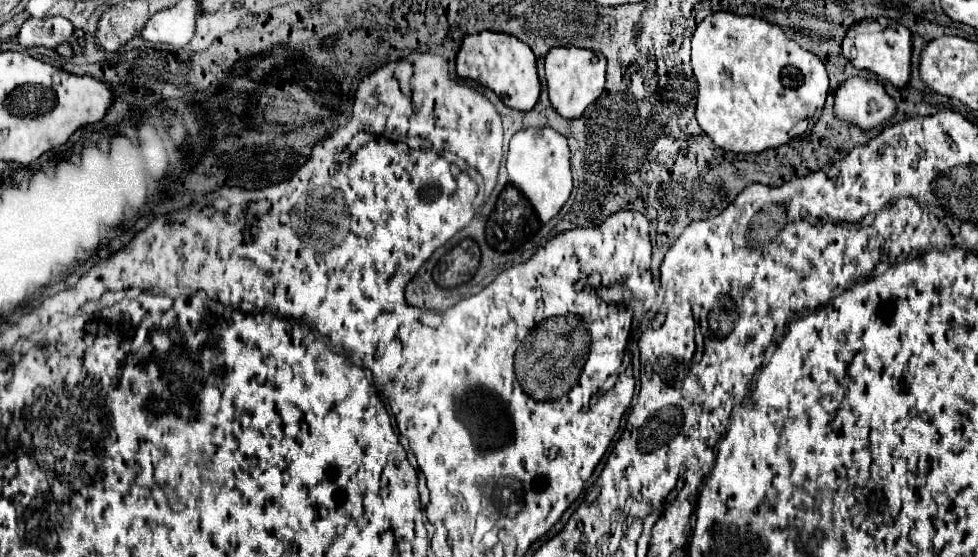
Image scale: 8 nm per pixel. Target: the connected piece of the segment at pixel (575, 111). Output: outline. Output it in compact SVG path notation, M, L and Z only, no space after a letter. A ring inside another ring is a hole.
M553 47L545 57L545 73L549 81L549 99L557 113L565 119L577 119L605 89L607 61L603 53L579 47Z

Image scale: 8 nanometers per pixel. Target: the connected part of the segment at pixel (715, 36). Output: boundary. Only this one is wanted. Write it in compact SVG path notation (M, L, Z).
M719 11L705 18L692 37L691 63L697 77L695 117L717 147L733 153L759 153L789 143L793 139L789 135L791 127L801 119L807 119L809 113L819 113L829 91L827 71L817 55L801 49L779 25L771 25L751 15L741 17L729 11Z

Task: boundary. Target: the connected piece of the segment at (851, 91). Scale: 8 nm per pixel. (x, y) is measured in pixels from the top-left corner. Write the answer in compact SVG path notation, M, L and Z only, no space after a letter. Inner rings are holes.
M861 77L847 79L837 91L835 91L835 115L847 123L859 125L863 131L869 131L877 125L887 123L895 115L895 101L885 93L883 85L877 81L867 81Z

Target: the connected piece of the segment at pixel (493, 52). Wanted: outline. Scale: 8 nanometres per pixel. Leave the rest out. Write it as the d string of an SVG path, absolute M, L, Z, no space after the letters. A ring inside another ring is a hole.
M483 31L477 35L467 35L457 55L457 73L463 79L475 79L495 91L501 101L517 111L531 111L539 99L541 83L537 75L537 61L529 45L523 45L513 35Z

